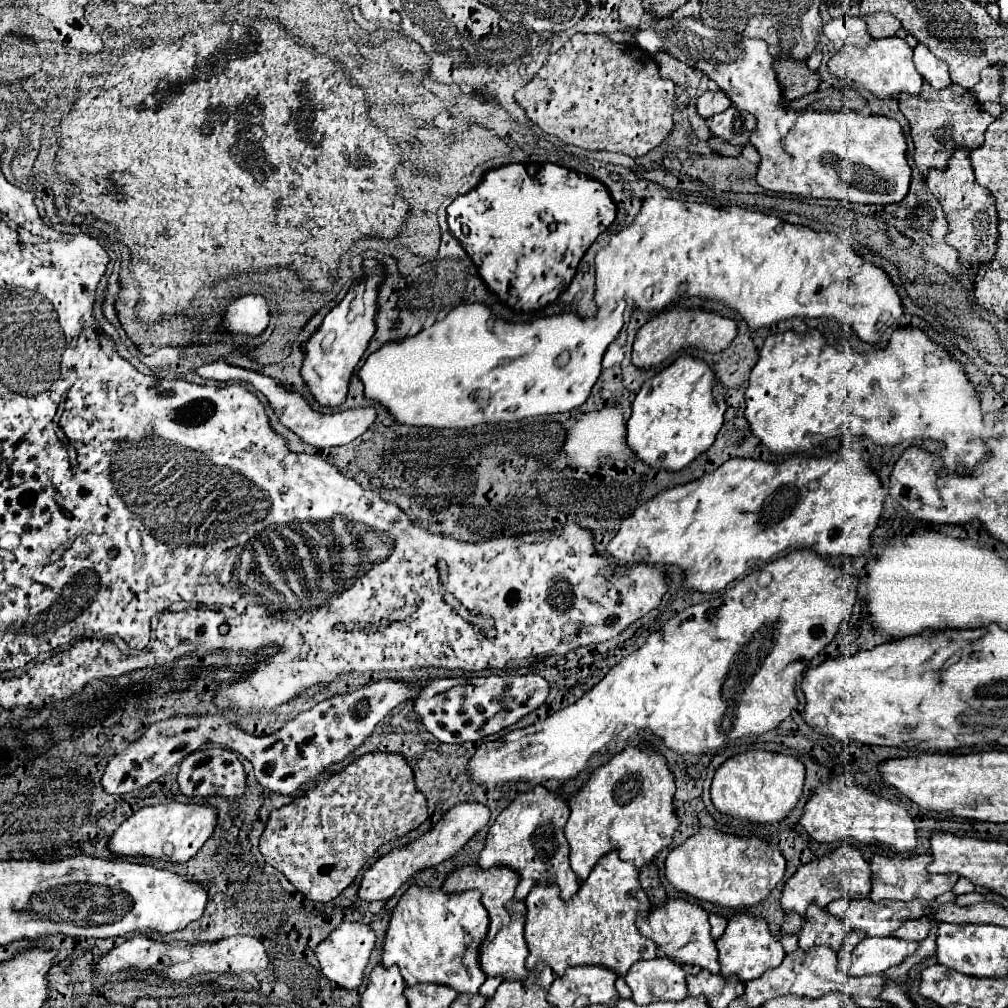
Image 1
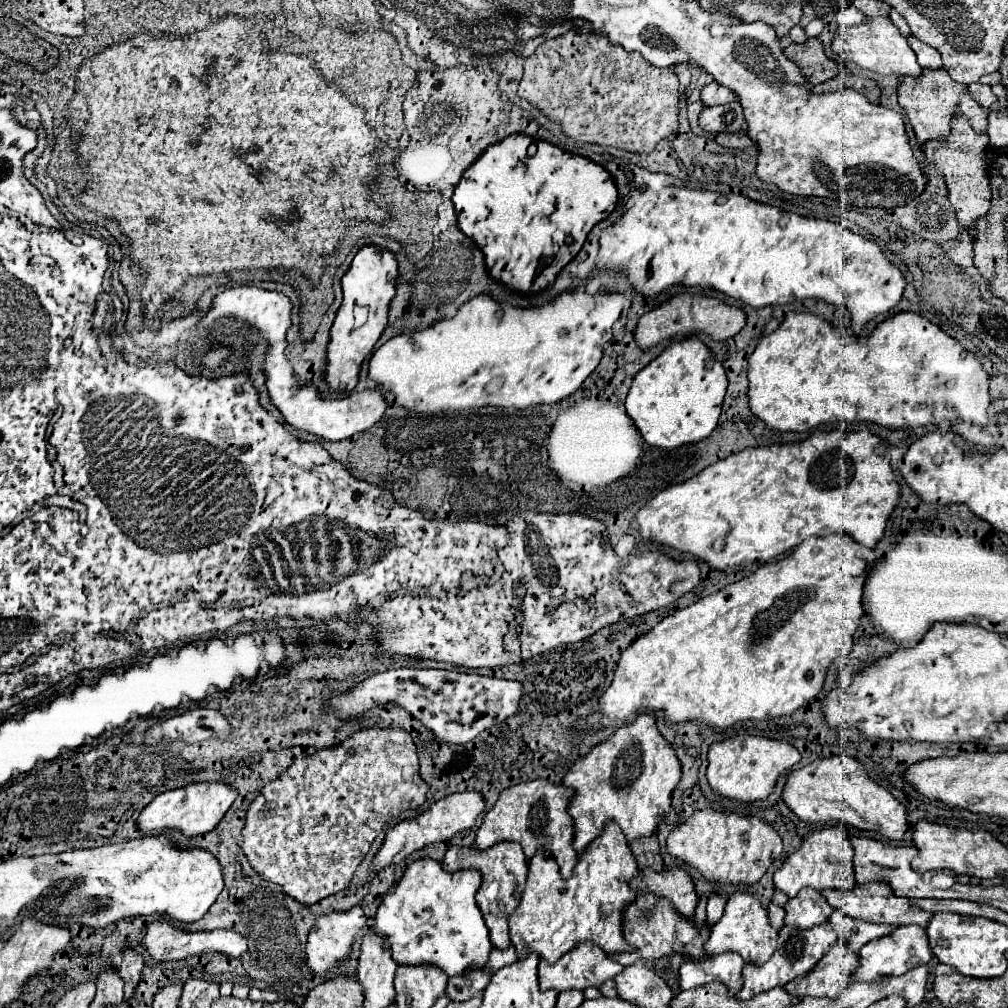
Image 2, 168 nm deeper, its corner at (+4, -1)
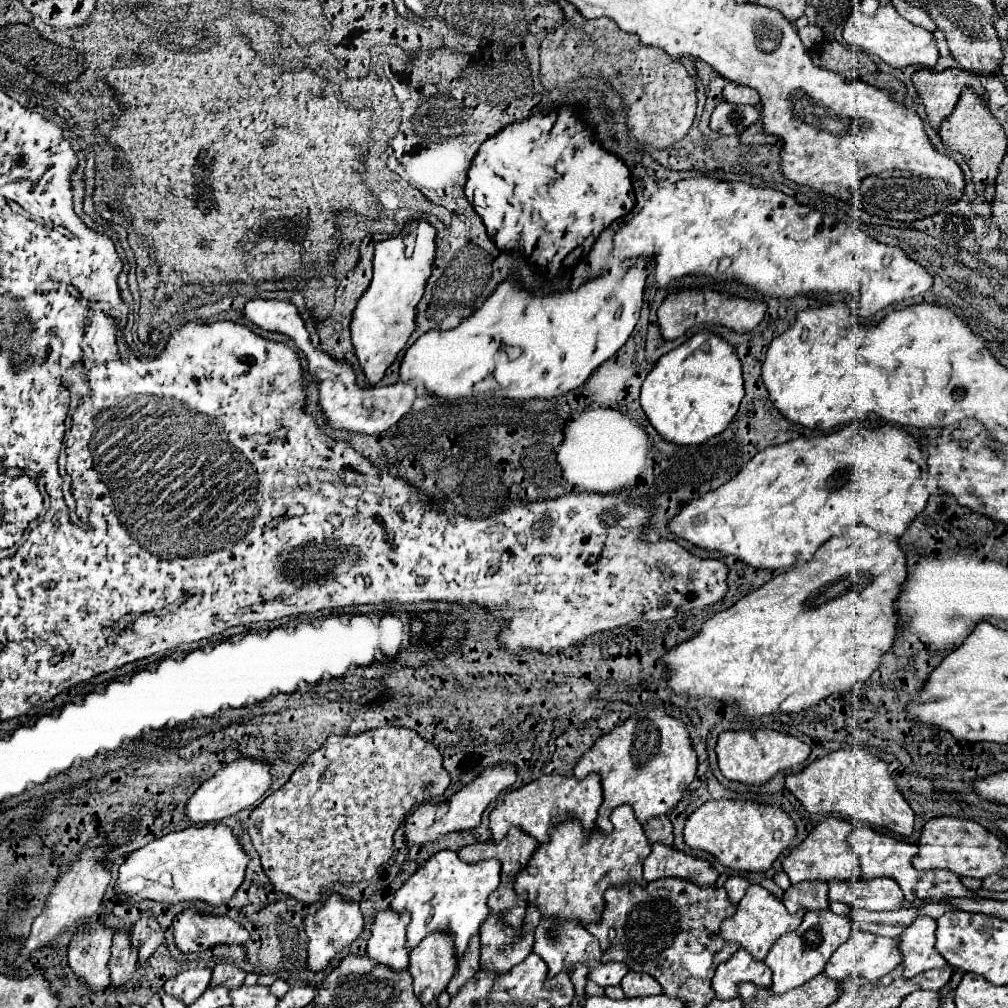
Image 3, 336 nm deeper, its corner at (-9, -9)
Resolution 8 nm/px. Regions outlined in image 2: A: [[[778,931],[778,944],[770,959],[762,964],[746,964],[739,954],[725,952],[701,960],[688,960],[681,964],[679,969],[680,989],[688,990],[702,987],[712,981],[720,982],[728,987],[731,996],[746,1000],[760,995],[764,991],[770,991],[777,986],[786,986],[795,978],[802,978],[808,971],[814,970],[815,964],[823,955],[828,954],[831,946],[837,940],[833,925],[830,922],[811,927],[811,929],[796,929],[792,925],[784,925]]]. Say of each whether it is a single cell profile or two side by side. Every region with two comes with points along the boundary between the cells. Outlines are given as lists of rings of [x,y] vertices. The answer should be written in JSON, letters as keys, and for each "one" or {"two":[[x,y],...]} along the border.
{"A":{"two":[[745,963],[741,970],[743,983],[736,996]]}}

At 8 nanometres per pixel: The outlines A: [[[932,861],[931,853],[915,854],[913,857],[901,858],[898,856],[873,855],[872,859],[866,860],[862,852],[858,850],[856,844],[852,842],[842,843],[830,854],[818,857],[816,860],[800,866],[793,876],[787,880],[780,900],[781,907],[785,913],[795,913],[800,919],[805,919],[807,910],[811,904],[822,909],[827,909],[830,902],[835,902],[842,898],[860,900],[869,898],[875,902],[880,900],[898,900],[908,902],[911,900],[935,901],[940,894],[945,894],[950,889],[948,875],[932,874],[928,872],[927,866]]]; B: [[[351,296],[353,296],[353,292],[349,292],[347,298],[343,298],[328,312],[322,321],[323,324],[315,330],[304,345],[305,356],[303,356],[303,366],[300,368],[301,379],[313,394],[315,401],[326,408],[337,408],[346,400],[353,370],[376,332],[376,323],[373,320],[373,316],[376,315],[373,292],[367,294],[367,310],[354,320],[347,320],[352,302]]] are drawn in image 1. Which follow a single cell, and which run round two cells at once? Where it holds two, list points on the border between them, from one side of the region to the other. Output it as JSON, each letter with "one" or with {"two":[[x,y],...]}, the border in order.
{"A":{"two":[[869,860],[871,873],[869,897]]},"B":"one"}

